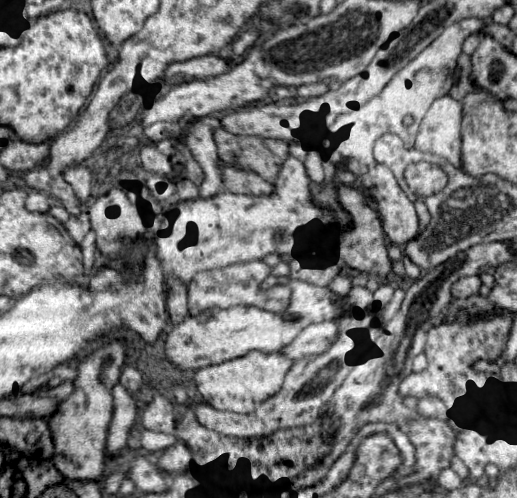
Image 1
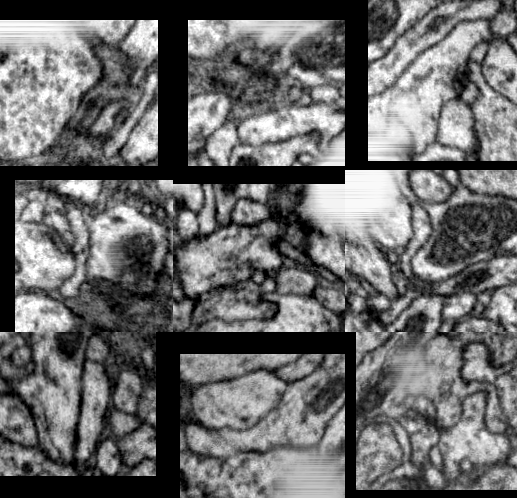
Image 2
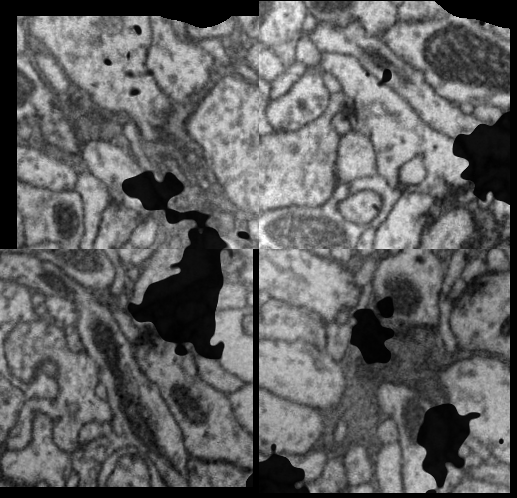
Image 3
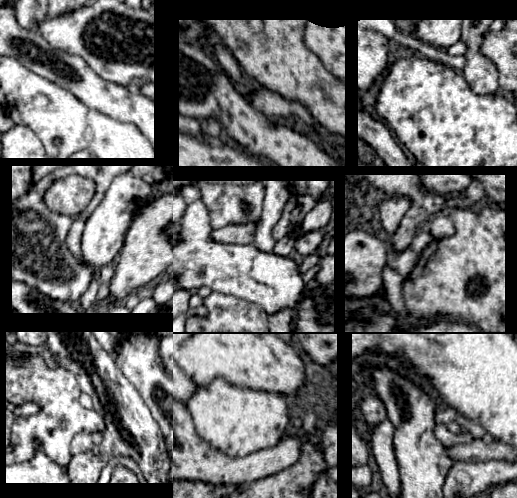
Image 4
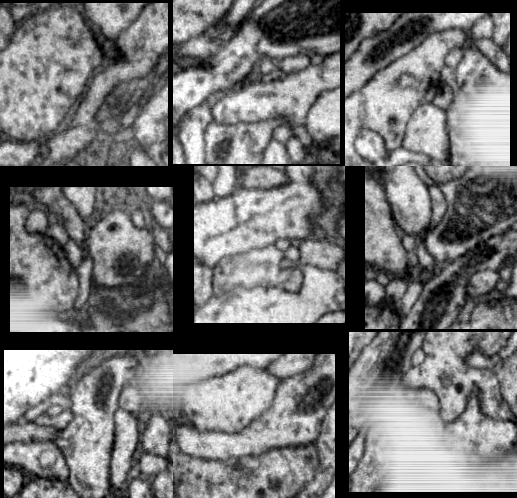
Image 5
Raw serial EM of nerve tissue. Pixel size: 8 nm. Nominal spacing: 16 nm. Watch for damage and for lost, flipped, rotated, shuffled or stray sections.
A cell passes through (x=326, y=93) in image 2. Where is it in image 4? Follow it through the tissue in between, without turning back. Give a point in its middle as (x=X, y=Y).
(x=190, y=126)

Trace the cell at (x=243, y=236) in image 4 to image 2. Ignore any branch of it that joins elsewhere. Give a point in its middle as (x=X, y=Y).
(x=246, y=213)

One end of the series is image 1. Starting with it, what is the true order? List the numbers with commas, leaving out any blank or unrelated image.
1, 4, 5, 3, 2

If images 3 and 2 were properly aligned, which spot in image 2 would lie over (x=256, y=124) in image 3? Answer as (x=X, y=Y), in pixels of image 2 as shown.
(x=30, y=65)

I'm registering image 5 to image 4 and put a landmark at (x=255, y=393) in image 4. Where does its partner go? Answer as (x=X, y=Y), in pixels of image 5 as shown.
(x=209, y=381)

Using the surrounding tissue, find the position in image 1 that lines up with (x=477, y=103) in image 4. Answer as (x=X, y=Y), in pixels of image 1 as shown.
(x=16, y=57)

